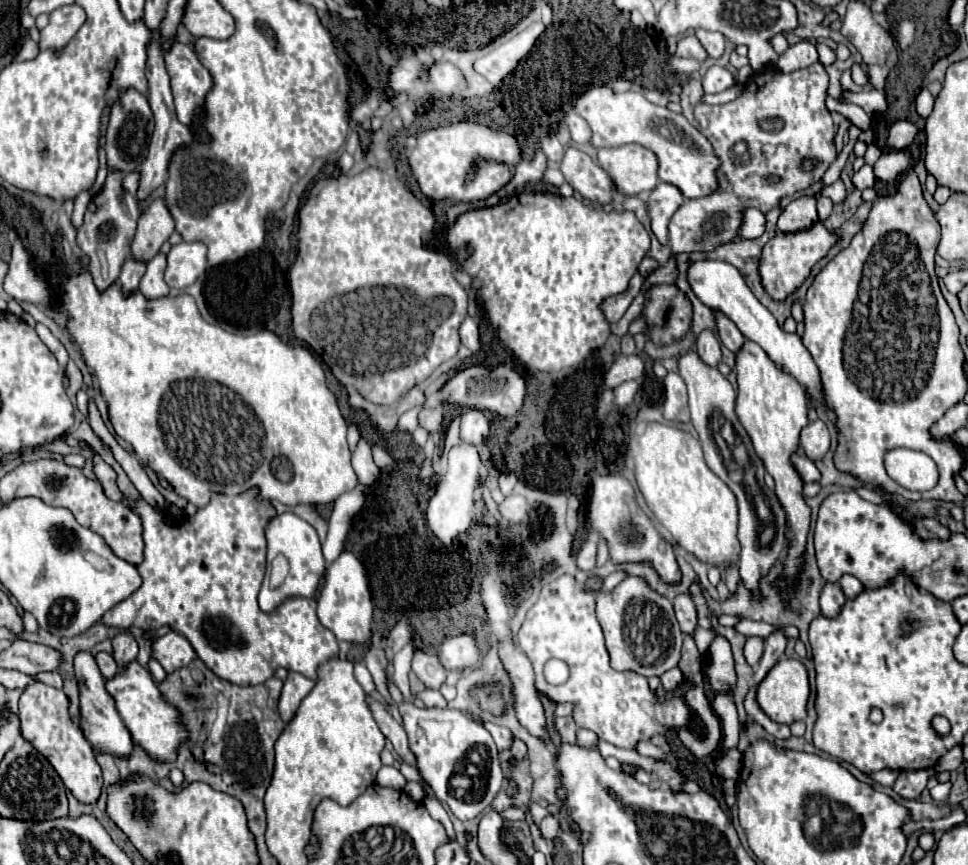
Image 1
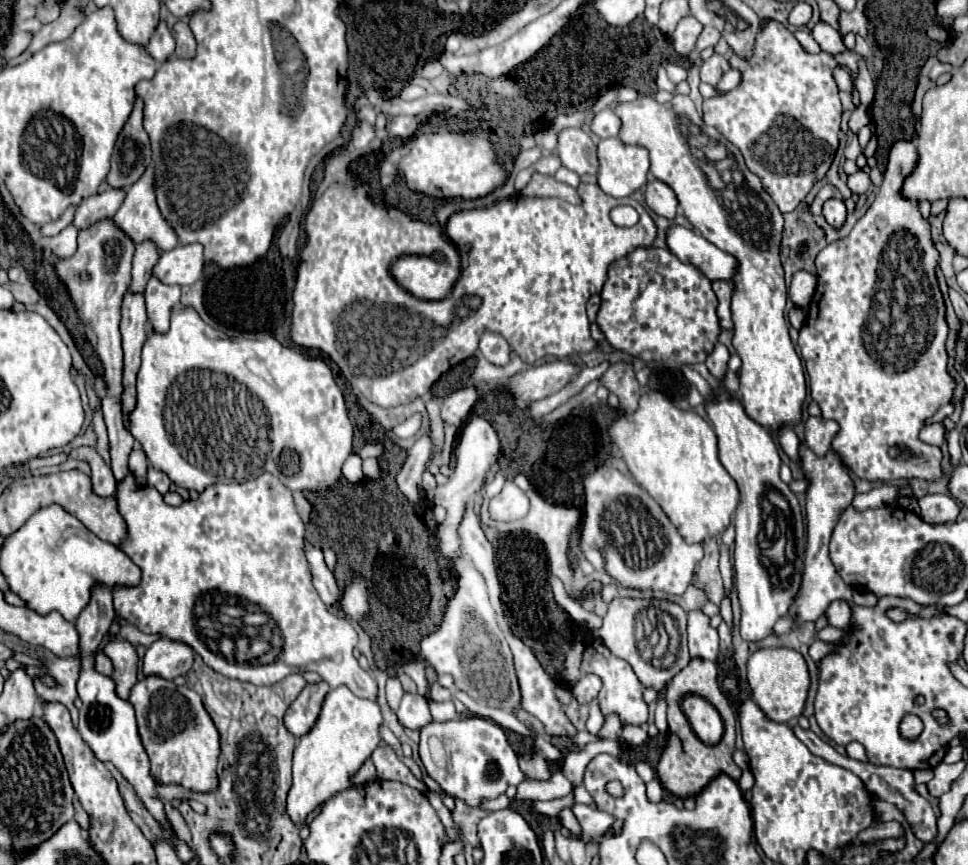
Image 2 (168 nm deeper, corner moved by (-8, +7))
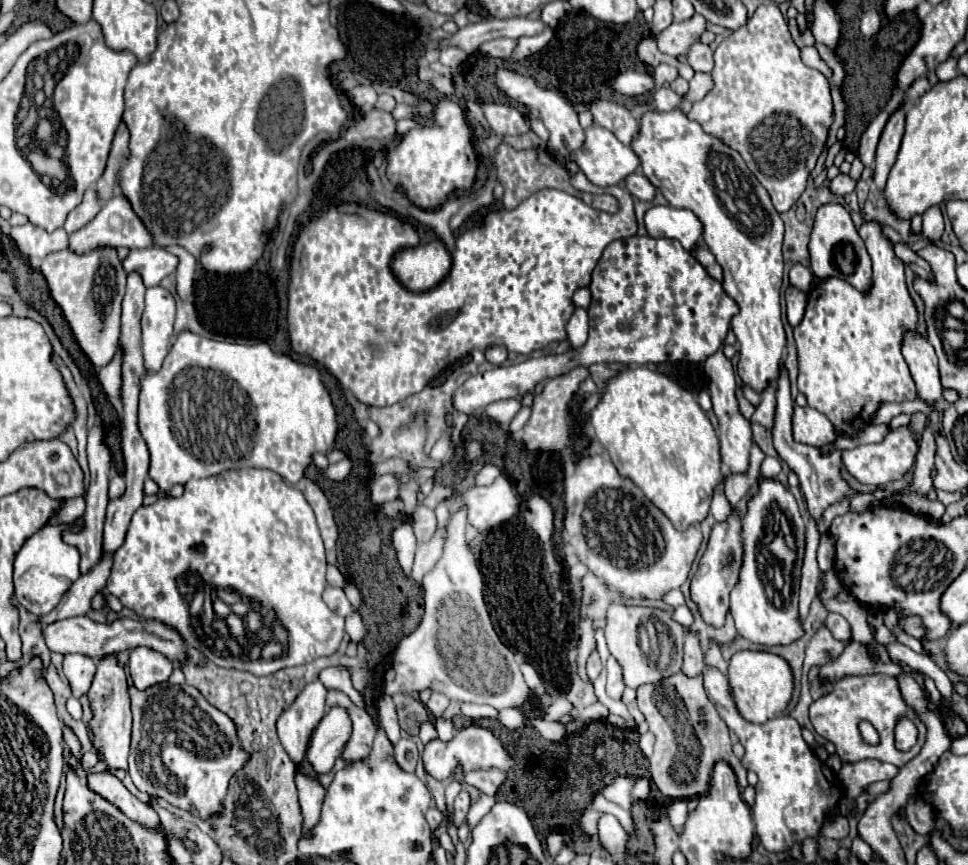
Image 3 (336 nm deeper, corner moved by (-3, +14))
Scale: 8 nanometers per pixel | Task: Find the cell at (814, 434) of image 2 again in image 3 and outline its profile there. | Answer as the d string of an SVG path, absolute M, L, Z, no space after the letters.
M794 406L794 440L812 446L832 444L838 436L830 420L810 406Z

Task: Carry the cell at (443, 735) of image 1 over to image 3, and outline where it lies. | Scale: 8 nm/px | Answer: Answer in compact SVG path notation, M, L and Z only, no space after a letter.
M470 724L462 730L458 730L452 740L444 742L440 738L430 740L424 746L424 754L422 754L422 762L424 762L424 770L434 776L436 780L446 780L452 778L456 774L456 768L462 768L462 772L472 772L472 770L502 770L508 772L514 766L514 760L510 758L510 754L504 750L504 746L500 744L500 740L486 728Z

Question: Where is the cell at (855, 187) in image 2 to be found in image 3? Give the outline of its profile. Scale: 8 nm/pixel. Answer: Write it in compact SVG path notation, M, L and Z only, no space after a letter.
M838 174L834 180L832 180L832 184L830 184L830 190L832 190L832 194L836 194L836 196L844 196L844 194L850 194L854 188L856 188L856 180L850 176L850 174Z

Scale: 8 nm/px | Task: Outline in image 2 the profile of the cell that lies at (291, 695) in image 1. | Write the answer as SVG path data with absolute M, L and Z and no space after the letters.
M325 681L313 685L309 683L291 703L283 717L283 723L293 737L299 739L301 735L305 735L305 731L309 731L309 727L313 727L313 719L317 719L317 711L321 711L321 699L325 699L329 689L331 687Z

